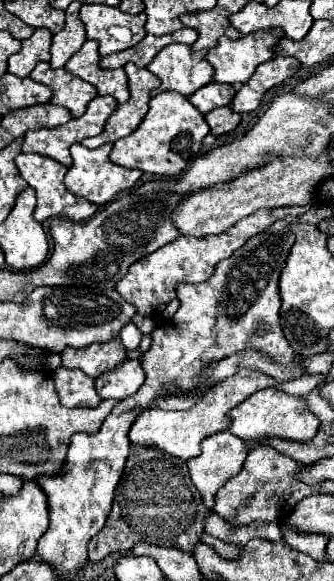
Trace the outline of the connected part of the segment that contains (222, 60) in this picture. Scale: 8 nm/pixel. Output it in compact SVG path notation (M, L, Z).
M280 28L258 31L236 41L220 37L218 45L206 53L206 61L214 67L214 81L246 83L260 63L272 59L272 47L282 37L284 31Z

